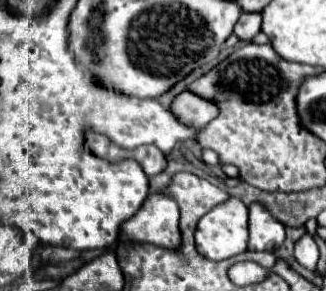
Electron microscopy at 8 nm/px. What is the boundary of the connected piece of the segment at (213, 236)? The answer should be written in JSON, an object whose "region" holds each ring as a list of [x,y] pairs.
{"region":[[[227,199],[205,214],[197,224],[197,251],[214,261],[247,251],[247,207],[239,199]]]}

